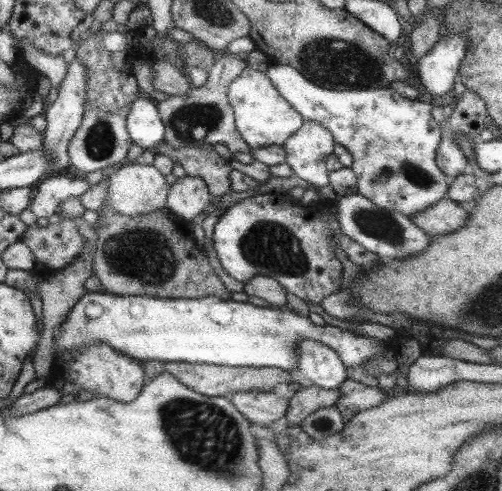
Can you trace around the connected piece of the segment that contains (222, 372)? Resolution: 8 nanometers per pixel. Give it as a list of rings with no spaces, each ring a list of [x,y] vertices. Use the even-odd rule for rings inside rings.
[[[149,360],[144,363],[145,371],[149,371],[149,379],[151,377],[155,378],[155,375],[161,373],[161,371],[169,371],[179,382],[185,384],[185,387],[200,392],[202,396],[229,397],[235,392],[267,392],[275,385],[281,385],[281,383],[290,384],[289,381],[291,381],[289,372],[277,367],[225,367],[222,365],[207,365],[207,363],[161,363],[161,361],[157,360]]]

